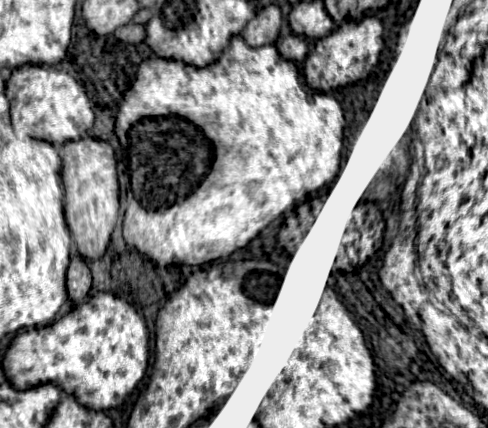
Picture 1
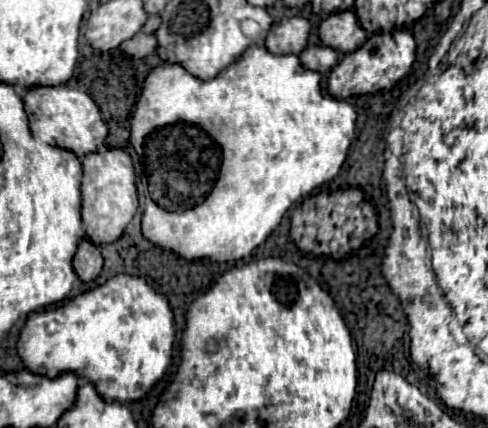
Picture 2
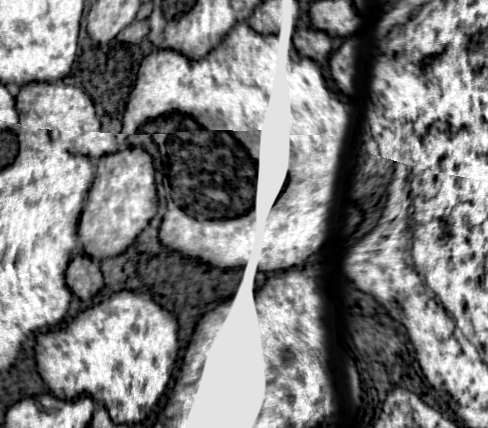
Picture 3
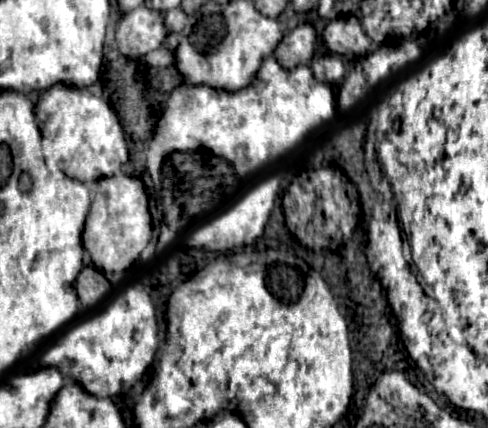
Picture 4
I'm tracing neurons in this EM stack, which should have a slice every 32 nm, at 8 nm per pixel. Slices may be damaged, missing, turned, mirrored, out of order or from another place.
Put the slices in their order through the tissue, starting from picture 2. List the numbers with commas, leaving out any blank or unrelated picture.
2, 3, 1, 4

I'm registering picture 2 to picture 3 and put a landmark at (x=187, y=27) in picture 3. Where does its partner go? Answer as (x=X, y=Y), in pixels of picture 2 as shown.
(x=198, y=46)

